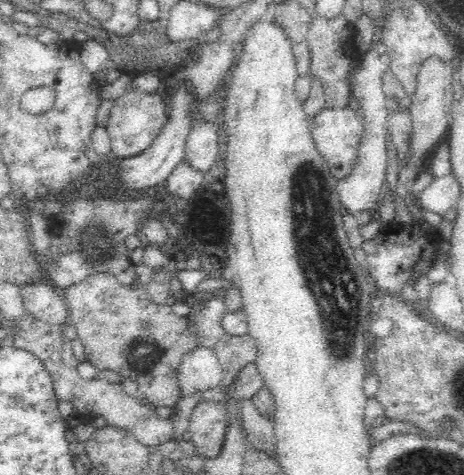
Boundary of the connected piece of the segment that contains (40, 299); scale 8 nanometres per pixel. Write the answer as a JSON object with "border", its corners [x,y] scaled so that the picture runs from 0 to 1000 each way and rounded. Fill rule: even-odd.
{"border":[[[106,594],[41,602],[50,644],[65,663],[91,676],[140,686],[142,634],[134,615]]]}

